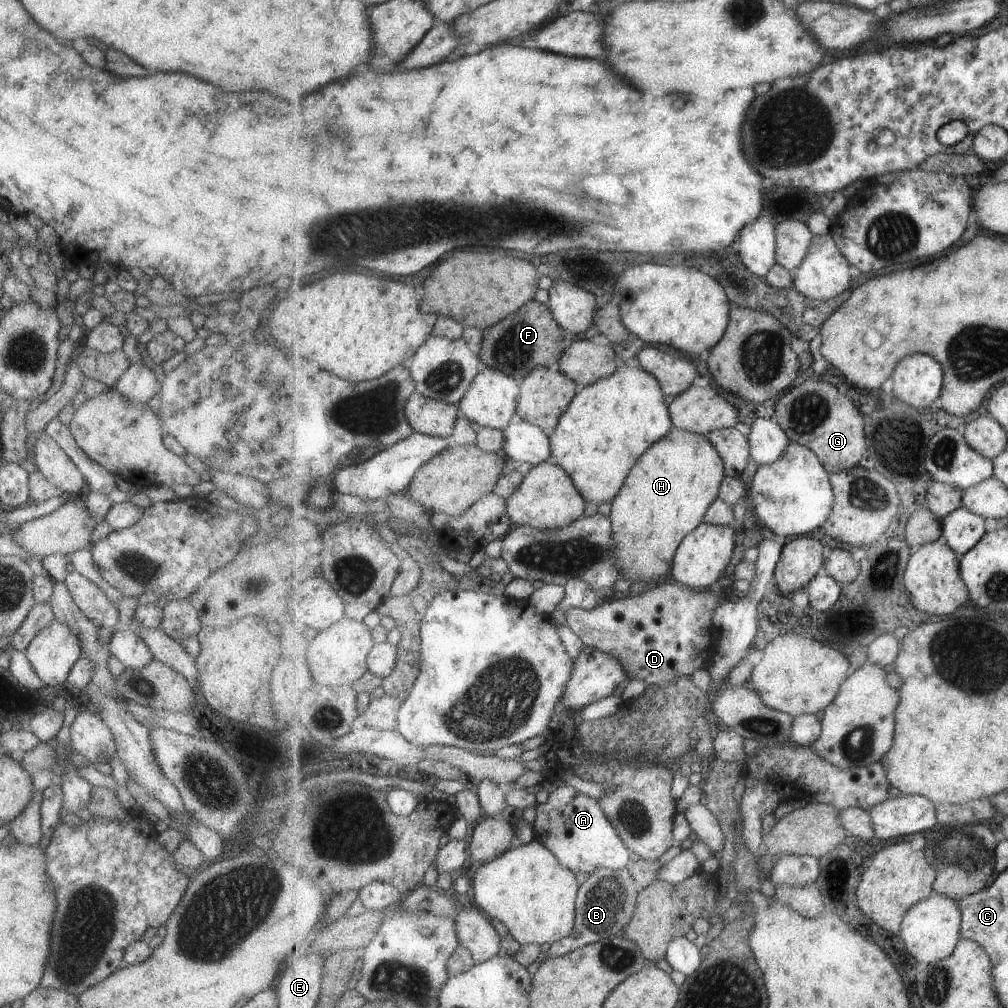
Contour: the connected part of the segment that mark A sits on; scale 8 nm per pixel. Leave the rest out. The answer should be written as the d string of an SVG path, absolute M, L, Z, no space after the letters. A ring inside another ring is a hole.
M565 785L557 787L546 803L539 803L534 810L532 825L535 838L543 840L543 844L559 857L563 866L588 875L598 868L618 871L625 869L625 866L631 867L635 856L611 822L610 816L607 816L601 799Z

